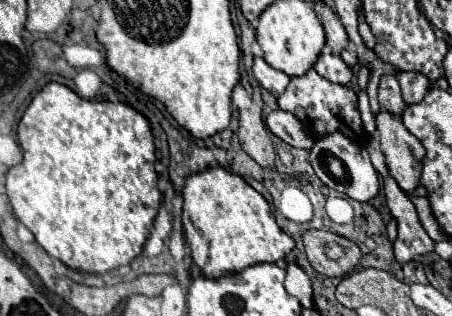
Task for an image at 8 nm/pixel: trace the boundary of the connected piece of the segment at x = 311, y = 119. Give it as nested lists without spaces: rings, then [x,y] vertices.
[[[308,69],[300,77],[292,77],[286,91],[282,95],[278,95],[276,101],[278,101],[280,109],[296,115],[302,121],[302,125],[310,133],[316,133],[318,137],[340,131],[356,143],[364,141],[364,127],[362,127],[362,119],[360,119],[360,111],[358,111],[356,93],[350,91],[350,87],[334,85],[334,83],[322,79],[314,69]]]

